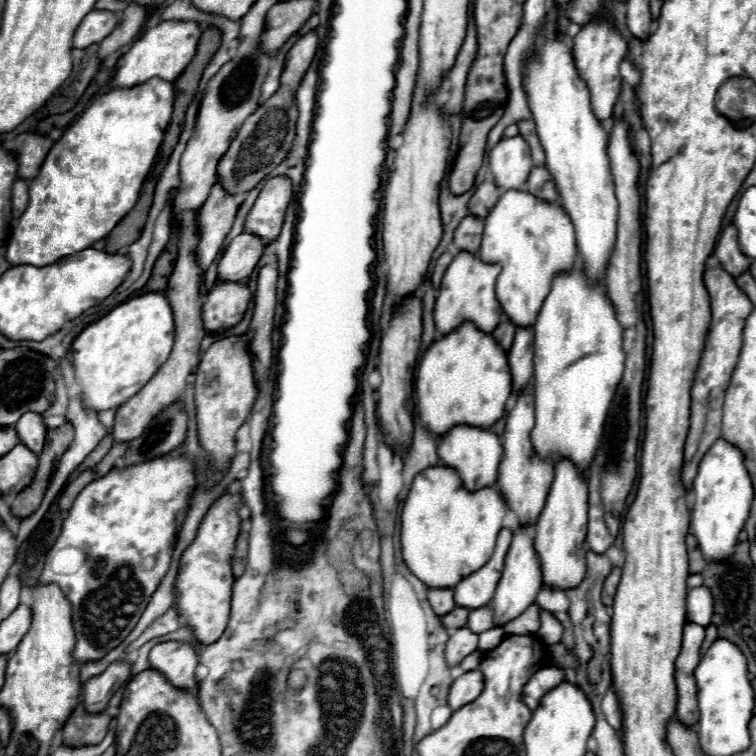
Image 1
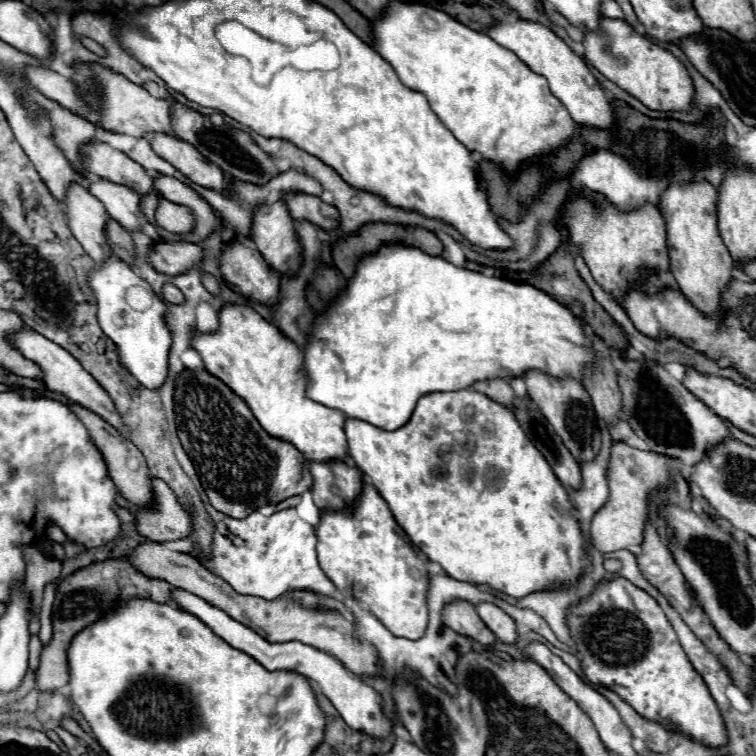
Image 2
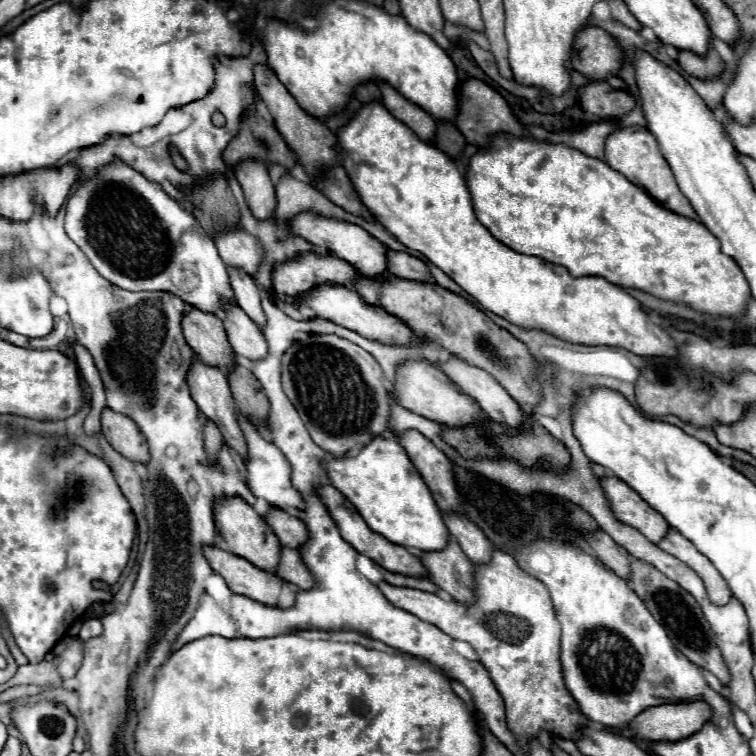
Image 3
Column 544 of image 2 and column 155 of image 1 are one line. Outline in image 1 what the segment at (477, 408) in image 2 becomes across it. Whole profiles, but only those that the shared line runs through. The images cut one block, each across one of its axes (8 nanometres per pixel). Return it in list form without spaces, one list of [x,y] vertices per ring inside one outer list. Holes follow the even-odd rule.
[[[174,452],[166,458],[154,458],[142,466],[130,466],[122,472],[112,470],[108,476],[88,484],[62,524],[62,532],[52,546],[44,564],[40,584],[58,584],[66,600],[72,604],[72,626],[76,632],[74,658],[78,664],[96,662],[114,650],[136,626],[150,596],[164,578],[174,550],[174,538],[180,530],[180,522],[188,510],[188,498],[196,488],[192,464]]]

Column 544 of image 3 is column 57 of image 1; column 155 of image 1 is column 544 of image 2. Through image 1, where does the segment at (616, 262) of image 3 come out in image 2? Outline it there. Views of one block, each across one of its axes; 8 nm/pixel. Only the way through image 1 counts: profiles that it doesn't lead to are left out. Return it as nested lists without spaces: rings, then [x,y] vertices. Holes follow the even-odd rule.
[[[392,2],[380,20],[372,22],[372,34],[376,52],[390,62],[404,86],[428,98],[430,108],[454,138],[474,152],[478,160],[490,160],[510,176],[514,176],[526,160],[546,158],[580,136],[580,124],[570,118],[564,104],[550,92],[544,76],[534,74],[514,52],[496,44],[486,34],[470,30],[440,10],[422,4]]]

